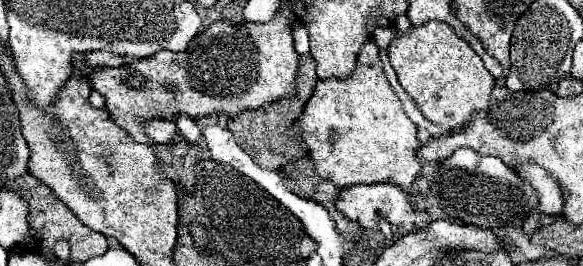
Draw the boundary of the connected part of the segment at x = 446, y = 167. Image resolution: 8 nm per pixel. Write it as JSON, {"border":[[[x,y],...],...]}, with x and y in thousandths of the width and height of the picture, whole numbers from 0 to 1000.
{"border":[[[786,560],[775,590],[748,620],[741,650],[741,726],[772,823],[834,861],[895,853],[902,816],[923,786],[919,718],[902,673],[854,590],[830,590],[810,560]]]}

